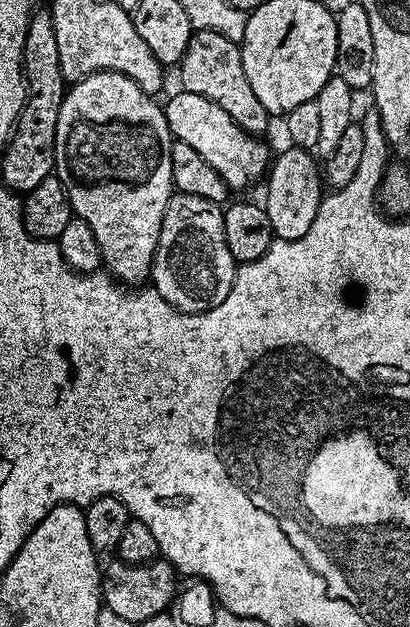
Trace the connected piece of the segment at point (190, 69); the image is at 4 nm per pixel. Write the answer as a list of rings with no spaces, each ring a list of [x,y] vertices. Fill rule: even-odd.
[[[194,30],[191,40],[187,44],[187,52],[183,52],[179,63],[181,70],[181,90],[191,92],[195,96],[207,96],[211,104],[219,104],[239,128],[254,136],[264,135],[268,128],[271,115],[267,108],[263,108],[259,96],[251,92],[251,84],[247,84],[247,72],[243,72],[240,45],[227,36],[219,36],[219,32],[210,30]]]

